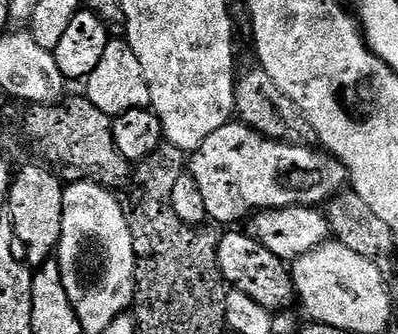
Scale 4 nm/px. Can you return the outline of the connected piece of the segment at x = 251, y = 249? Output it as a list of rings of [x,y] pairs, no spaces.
[[[231,229],[219,241],[220,272],[227,285],[257,301],[266,311],[278,313],[282,307],[296,302],[295,283],[291,280],[288,264],[277,258],[265,245],[261,245],[249,233]]]

